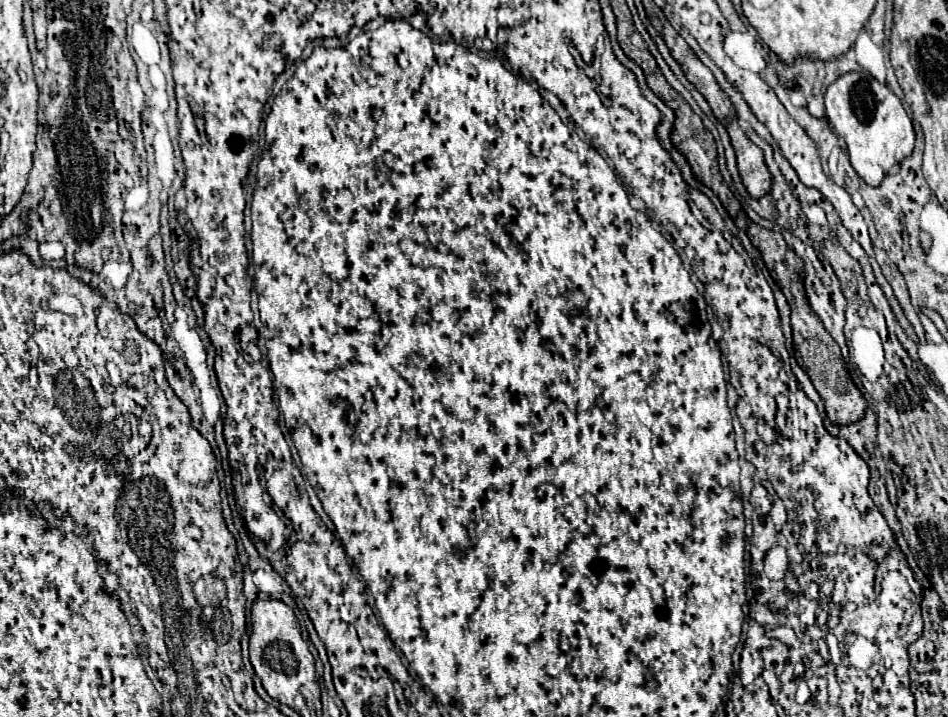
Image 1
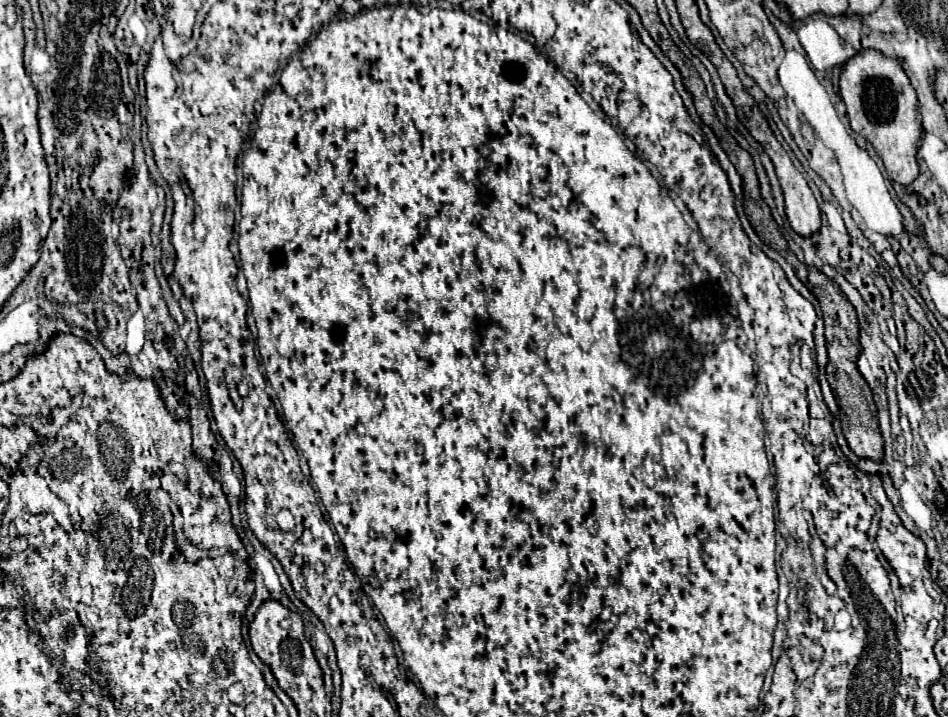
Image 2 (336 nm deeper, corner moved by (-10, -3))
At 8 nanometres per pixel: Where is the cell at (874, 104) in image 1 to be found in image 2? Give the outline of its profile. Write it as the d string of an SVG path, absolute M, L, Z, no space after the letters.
M872 49L854 55L842 67L842 75L840 75L840 97L842 97L844 105L846 105L846 115L848 115L848 121L850 121L852 131L856 131L868 143L872 143L872 147L878 151L880 159L884 161L884 167L886 167L888 177L892 181L900 183L900 185L910 185L918 177L916 151L918 151L922 129L920 129L920 123L916 121L916 109L918 109L916 91L910 85L904 69L900 67L900 61L898 59L888 59L882 53L872 51Z

